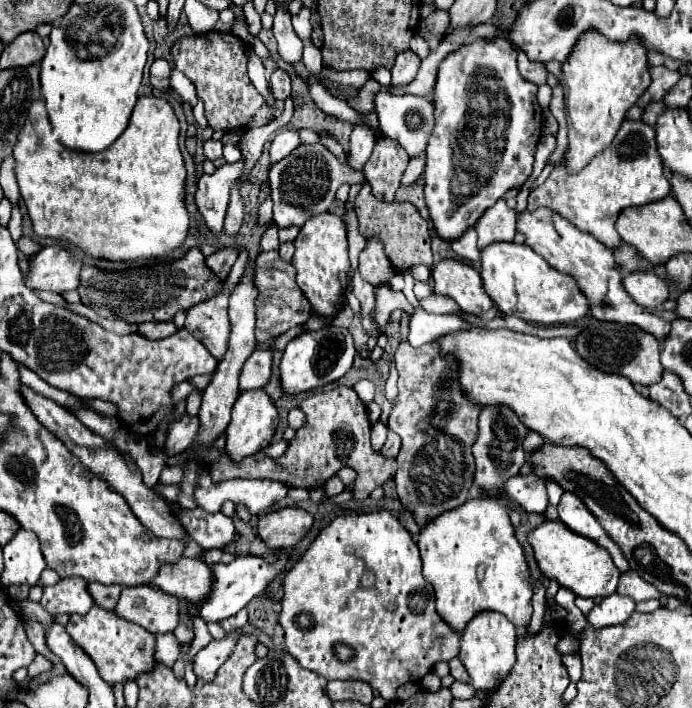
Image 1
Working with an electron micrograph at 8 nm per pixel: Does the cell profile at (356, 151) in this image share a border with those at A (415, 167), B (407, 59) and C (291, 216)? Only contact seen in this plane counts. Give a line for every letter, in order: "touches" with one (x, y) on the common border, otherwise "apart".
A: apart
B: apart
C: touches (352, 168)

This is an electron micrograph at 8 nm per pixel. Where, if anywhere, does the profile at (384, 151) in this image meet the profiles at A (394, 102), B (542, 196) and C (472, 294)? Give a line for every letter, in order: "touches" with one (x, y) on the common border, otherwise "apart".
A: touches (397, 143)
B: apart
C: apart

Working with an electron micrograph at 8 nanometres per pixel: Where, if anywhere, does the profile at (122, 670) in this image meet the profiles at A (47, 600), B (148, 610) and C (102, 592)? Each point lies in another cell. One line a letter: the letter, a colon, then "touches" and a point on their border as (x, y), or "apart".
A: touches (82, 614)
B: touches (133, 622)
C: touches (102, 607)

